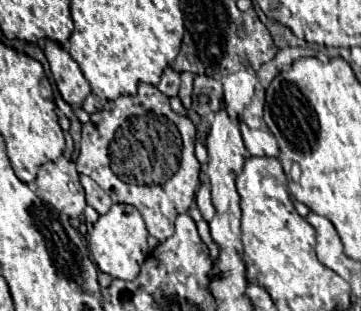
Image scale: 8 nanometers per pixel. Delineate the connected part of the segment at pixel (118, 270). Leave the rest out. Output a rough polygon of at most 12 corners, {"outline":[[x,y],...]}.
{"outline":[[115,203],[89,233],[103,273],[129,281],[151,251],[139,209]]}

